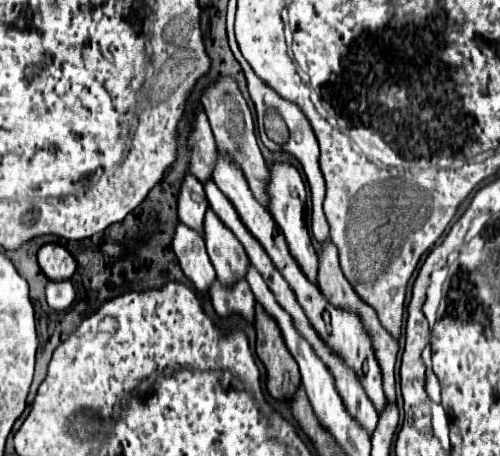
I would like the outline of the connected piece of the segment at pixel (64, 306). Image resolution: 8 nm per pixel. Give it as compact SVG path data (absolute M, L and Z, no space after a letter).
M47 281L45 287L45 297L47 297L47 305L56 311L65 311L69 309L69 305L75 299L75 289L71 285L71 281Z

